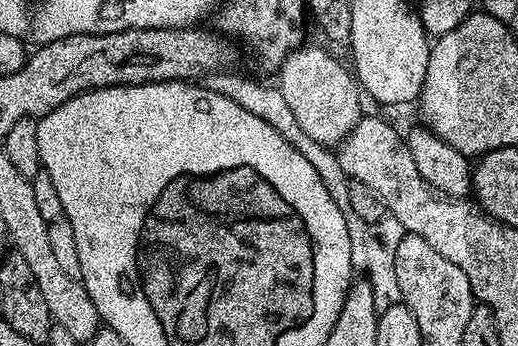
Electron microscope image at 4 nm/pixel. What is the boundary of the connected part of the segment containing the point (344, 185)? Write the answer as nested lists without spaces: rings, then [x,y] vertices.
[[[217,72],[205,74],[202,85],[210,92],[218,92],[218,96],[226,96],[226,100],[234,100],[234,104],[246,108],[246,112],[254,112],[258,120],[266,120],[278,136],[286,140],[298,152],[302,152],[303,158],[308,163],[314,164],[314,172],[322,176],[322,184],[326,184],[326,192],[338,204],[338,212],[342,212],[342,220],[346,220],[346,232],[350,232],[350,256],[353,267],[362,273],[363,281],[370,284],[370,292],[374,294],[374,304],[377,311],[385,310],[391,306],[401,305],[400,293],[398,292],[398,280],[394,269],[394,255],[398,249],[398,243],[402,241],[405,230],[398,220],[391,216],[378,220],[377,223],[362,220],[353,211],[349,201],[349,175],[345,174],[339,157],[329,147],[318,144],[318,140],[313,140],[309,134],[298,125],[298,119],[294,117],[294,111],[286,104],[286,99],[282,97],[279,85],[262,86],[252,78],[246,78],[242,74],[232,74],[233,72]]]

